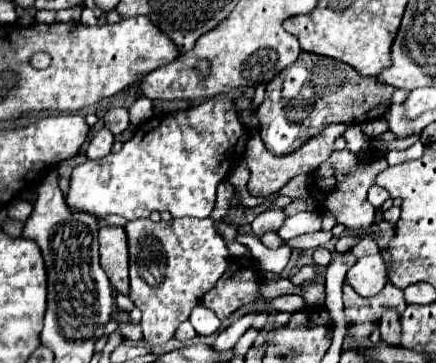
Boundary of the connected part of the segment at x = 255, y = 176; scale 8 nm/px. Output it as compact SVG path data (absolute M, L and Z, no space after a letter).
M340 123L340 125L328 125L328 129L322 129L322 133L318 137L312 137L308 143L304 143L296 153L284 155L284 157L276 157L272 153L268 153L268 149L262 145L262 139L258 133L254 133L248 141L248 151L246 151L246 161L250 167L250 181L248 181L248 191L256 197L262 195L270 195L274 191L278 191L282 185L286 185L292 177L300 175L300 173L312 173L322 161L326 161L330 157L330 153L334 151L334 141L338 137L344 135L344 131L348 129L348 125Z

